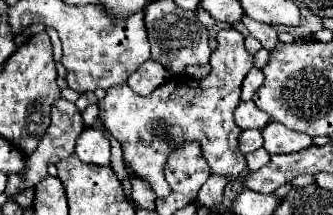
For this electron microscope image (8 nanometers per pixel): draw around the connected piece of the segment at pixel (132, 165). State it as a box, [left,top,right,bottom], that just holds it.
[98,27,254,197]

